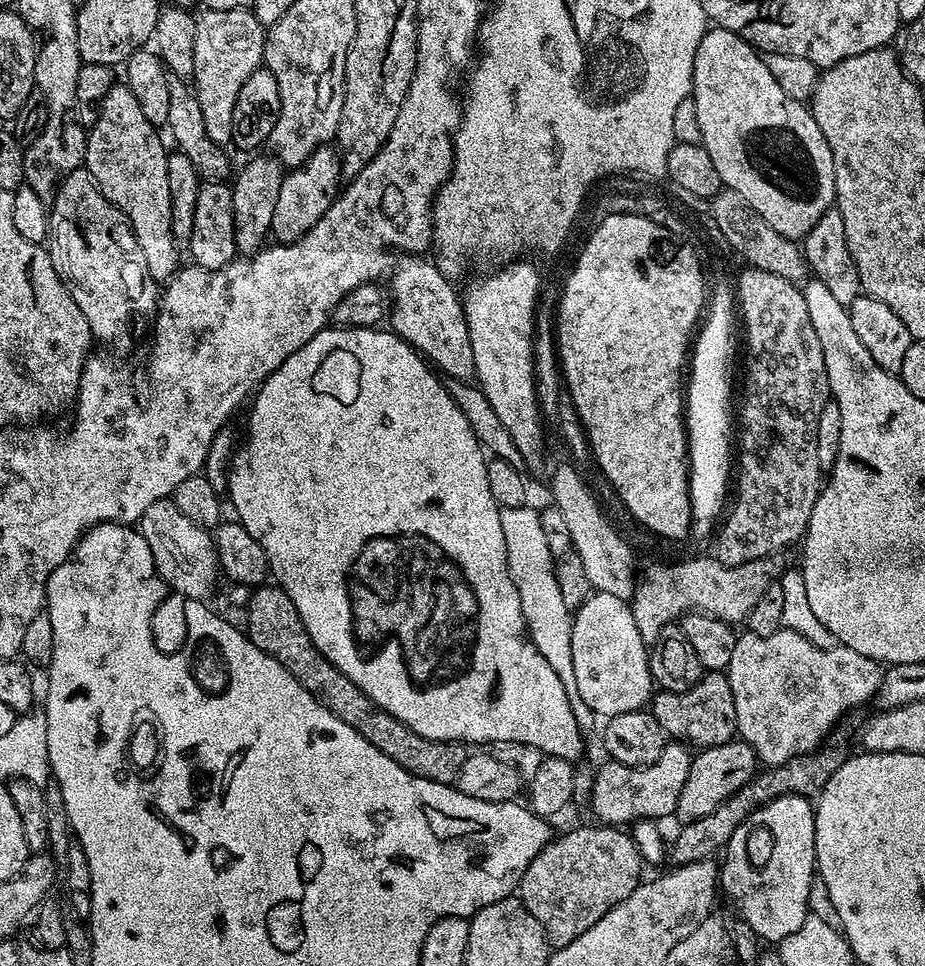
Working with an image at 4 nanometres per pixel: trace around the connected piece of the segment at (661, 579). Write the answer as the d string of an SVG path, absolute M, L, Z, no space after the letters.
M774 552L754 562L742 562L742 566L726 566L708 555L697 560L680 560L677 564L652 564L645 572L643 569L630 601L642 642L649 646L655 644L665 631L664 624L679 621L689 612L703 612L715 620L747 621L758 598L762 598L768 587L777 583L789 567L786 557L784 552Z

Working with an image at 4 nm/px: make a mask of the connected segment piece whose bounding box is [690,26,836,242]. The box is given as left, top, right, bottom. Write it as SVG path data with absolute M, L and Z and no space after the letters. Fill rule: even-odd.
M715 26L709 27L702 42L698 42L690 99L698 110L698 126L702 126L700 143L706 154L710 154L721 185L742 194L748 205L774 226L779 236L803 241L814 222L818 222L836 202L834 154L830 154L830 146L822 130L818 130L818 122L814 122L811 107L790 98L790 94L778 86L757 49L738 34Z

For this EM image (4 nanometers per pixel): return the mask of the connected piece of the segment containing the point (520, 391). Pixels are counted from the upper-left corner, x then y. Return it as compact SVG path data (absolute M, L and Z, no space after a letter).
M508 262L497 272L488 272L485 276L480 276L476 281L469 284L468 289L463 289L462 303L464 313L466 314L466 326L470 330L470 346L474 346L474 366L476 374L474 377L475 383L482 390L482 394L486 394L486 398L490 402L490 407L494 409L494 414L498 414L502 426L506 426L506 430L510 430L510 438L514 438L514 446L518 446L518 450L522 454L525 465L530 469L540 468L544 464L544 428L546 429L545 421L542 419L540 411L540 397L536 395L536 361L534 359L534 337L536 335L536 309L538 307L538 299L536 295L540 292L540 272L532 264L520 264L524 262Z

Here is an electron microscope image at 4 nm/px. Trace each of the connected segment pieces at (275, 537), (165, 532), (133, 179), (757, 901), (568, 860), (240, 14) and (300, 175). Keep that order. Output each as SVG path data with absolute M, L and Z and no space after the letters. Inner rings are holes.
M380 326L324 328L314 334L306 346L294 350L294 354L290 354L290 358L286 358L278 370L266 377L251 401L248 441L245 444L243 441L237 447L228 470L226 496L232 499L235 519L243 528L250 530L251 536L258 538L258 546L266 550L271 579L287 594L290 602L294 602L294 610L298 610L298 618L302 618L302 626L306 626L310 642L314 642L322 655L335 668L342 670L342 674L346 674L346 678L350 678L350 682L354 682L362 694L398 718L398 722L410 726L414 734L422 734L422 738L431 740L455 740L468 746L522 742L526 746L534 746L545 756L579 761L579 756L584 752L585 733L574 718L574 710L570 710L570 698L566 698L562 682L558 682L550 662L538 654L526 631L522 602L508 573L506 538L502 538L501 506L490 492L487 481L486 453L480 447L474 430L470 430L466 414L458 410L445 381L433 371L428 360L395 332L383 332L382 329ZM352 560L404 560L404 568L396 568L396 576L432 576L432 636L428 636L428 628L420 628L420 648L416 648L416 632L408 632L408 624L404 624L408 616L392 616L392 608L400 608L400 596L392 600L392 596L376 596L376 592L372 592L372 596L356 596L356 604L368 604L368 600L376 600L376 608L356 608L356 644L352 644L352 616L348 616L348 596L344 596L344 572L348 572L348 564L352 564ZM396 632L404 636L404 656L400 656L400 648L396 648L396 640L392 640ZM372 648L376 648L376 656L364 656L364 652L372 652Z
M171 499L154 502L138 522L138 531L150 546L156 573L161 576L173 593L184 600L207 601L208 595L216 588L216 576L221 575L220 559L216 557L216 541L213 533L200 528L186 514L178 510Z
M113 83L110 94L102 102L102 110L98 114L98 122L87 129L88 145L84 155L83 167L94 178L94 182L100 188L101 194L130 222L134 230L134 238L138 238L138 246L142 255L146 258L146 270L157 282L167 282L172 275L181 267L181 249L174 238L174 230L170 228L170 181L166 175L166 166L170 155L169 149L164 149L160 141L157 125L151 124L142 114L142 106L138 106L138 98L128 89L127 83Z
M779 796L751 812L723 849L719 887L740 911L739 919L745 920L761 941L790 938L810 915L810 882L817 875L815 821L814 804L809 797Z
M595 826L596 828L576 828L565 836L557 835L549 840L546 847L526 866L526 874L522 874L518 889L518 898L538 918L538 926L542 926L544 936L553 949L564 948L578 934L586 934L598 918L602 918L614 906L618 906L638 885L642 883L640 868L642 861L640 851L631 835L616 826Z
M251 7L204 10L201 13L194 34L194 70L190 80L194 85L198 106L202 106L206 134L210 134L216 144L228 146L232 144L232 123L238 90L242 90L242 82L246 82L246 78L250 78L250 74L261 67L266 28L258 22Z
M325 146L314 150L303 164L297 164L285 175L282 190L278 190L278 202L274 206L271 235L281 244L292 244L302 238L326 214L334 197L341 191L342 173L337 149Z

